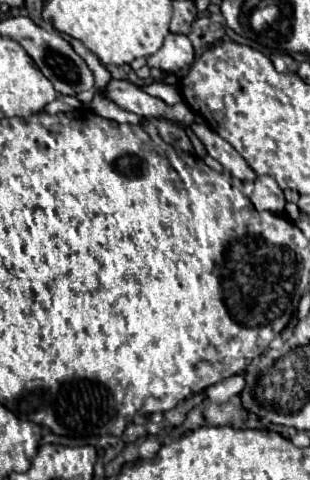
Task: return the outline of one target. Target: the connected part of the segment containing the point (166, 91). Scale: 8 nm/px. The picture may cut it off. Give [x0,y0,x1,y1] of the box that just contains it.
[143,83,181,105]

